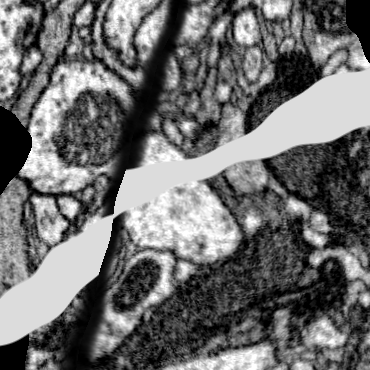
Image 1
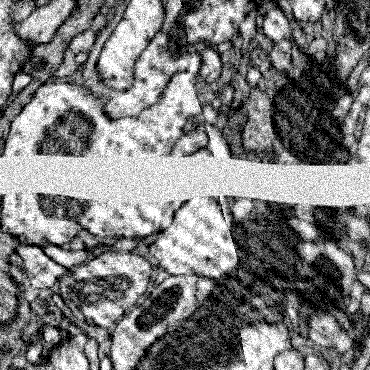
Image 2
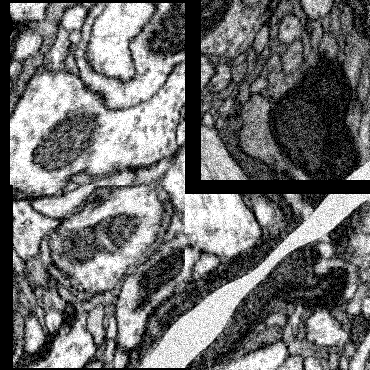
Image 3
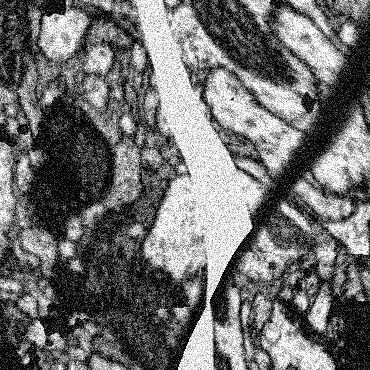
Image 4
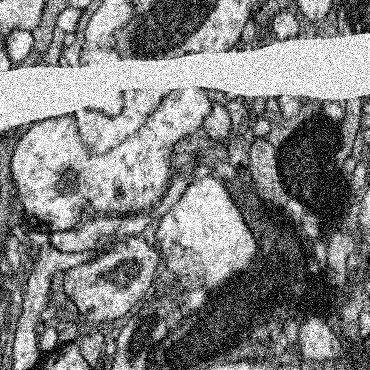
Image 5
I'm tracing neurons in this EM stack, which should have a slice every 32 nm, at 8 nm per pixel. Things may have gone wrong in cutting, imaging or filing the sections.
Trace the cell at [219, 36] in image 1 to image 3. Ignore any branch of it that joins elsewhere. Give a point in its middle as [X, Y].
[262, 39]

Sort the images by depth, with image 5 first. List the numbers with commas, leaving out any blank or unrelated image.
5, 4, 3, 2, 1

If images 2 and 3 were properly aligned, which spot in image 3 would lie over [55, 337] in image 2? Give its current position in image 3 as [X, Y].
[56, 323]

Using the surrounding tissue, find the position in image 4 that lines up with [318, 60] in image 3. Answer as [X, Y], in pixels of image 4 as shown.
[66, 100]

